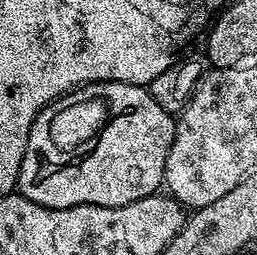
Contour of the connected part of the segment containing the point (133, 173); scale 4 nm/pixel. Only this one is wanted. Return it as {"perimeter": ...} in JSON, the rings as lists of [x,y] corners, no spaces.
{"perimeter":[[[88,83],[86,87],[77,87],[74,91],[68,91],[66,95],[46,105],[35,117],[31,125],[31,133],[27,137],[27,149],[23,153],[23,165],[19,165],[19,177],[16,190],[23,197],[35,201],[35,205],[50,207],[56,211],[67,211],[71,207],[79,205],[95,205],[96,207],[126,207],[135,201],[139,201],[148,195],[156,195],[162,190],[165,181],[165,166],[167,165],[167,153],[171,153],[171,145],[175,141],[175,129],[177,120],[167,113],[151,97],[151,93],[145,87],[136,87],[130,83]]]}

